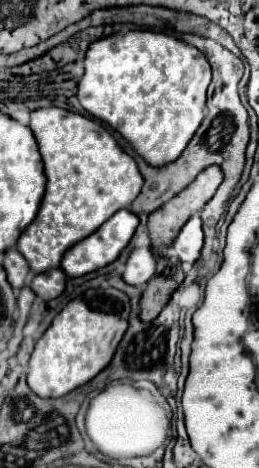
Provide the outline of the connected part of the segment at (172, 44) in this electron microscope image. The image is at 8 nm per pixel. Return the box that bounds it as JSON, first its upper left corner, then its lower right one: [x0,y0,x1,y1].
[77,30,211,166]

